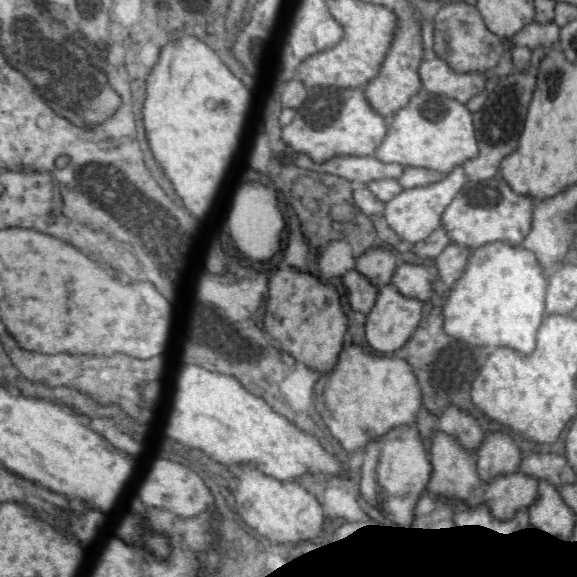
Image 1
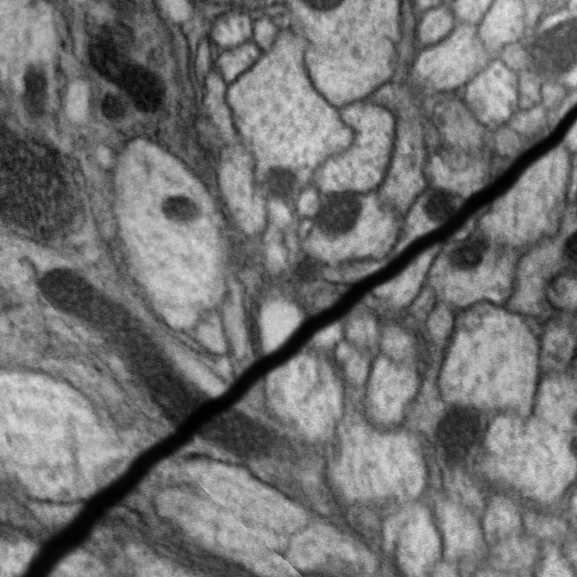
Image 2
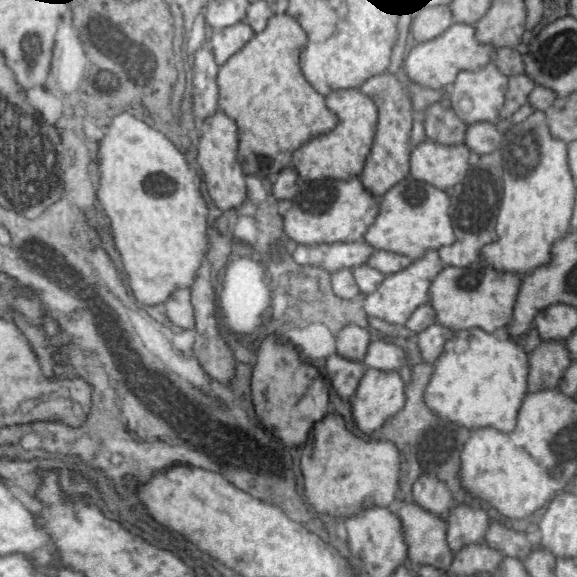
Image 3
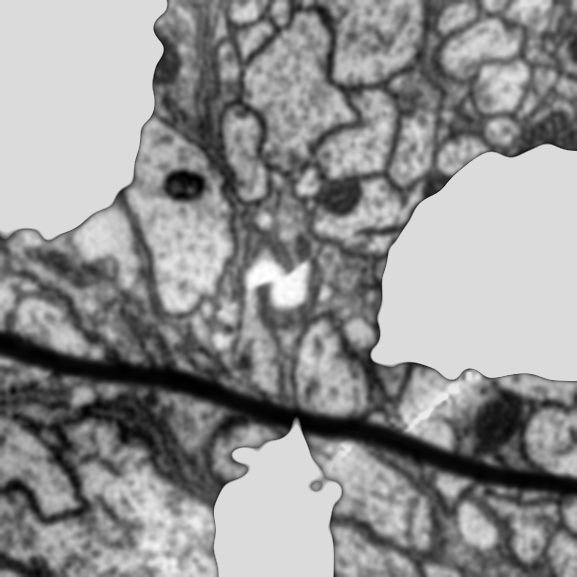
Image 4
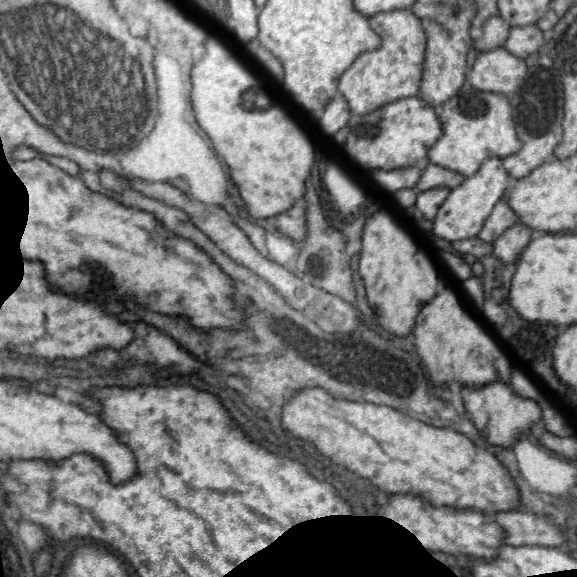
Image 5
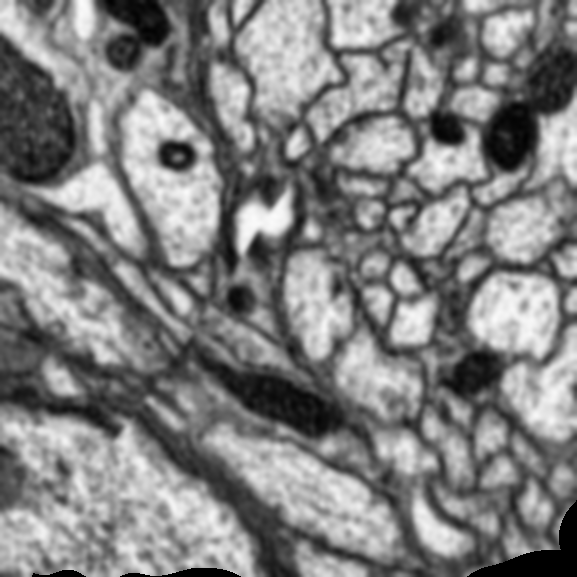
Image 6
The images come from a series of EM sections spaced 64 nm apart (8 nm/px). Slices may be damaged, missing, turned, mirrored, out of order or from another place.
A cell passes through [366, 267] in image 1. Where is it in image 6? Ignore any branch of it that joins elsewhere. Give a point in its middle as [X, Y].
[375, 265]

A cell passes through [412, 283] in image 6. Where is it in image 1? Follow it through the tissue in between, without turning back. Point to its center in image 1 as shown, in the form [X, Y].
[416, 280]

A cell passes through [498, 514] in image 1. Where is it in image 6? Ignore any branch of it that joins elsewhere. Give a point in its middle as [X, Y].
[502, 470]

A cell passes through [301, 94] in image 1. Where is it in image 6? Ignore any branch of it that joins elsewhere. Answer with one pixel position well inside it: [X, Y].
[300, 141]

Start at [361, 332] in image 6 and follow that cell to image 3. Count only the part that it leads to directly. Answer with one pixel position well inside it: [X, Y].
[342, 475]

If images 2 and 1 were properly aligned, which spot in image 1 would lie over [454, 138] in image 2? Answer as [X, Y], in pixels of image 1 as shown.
[458, 43]

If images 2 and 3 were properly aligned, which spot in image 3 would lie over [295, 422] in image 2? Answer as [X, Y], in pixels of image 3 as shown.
[277, 432]

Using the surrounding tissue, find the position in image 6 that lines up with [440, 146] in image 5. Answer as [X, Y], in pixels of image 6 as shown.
[412, 165]

